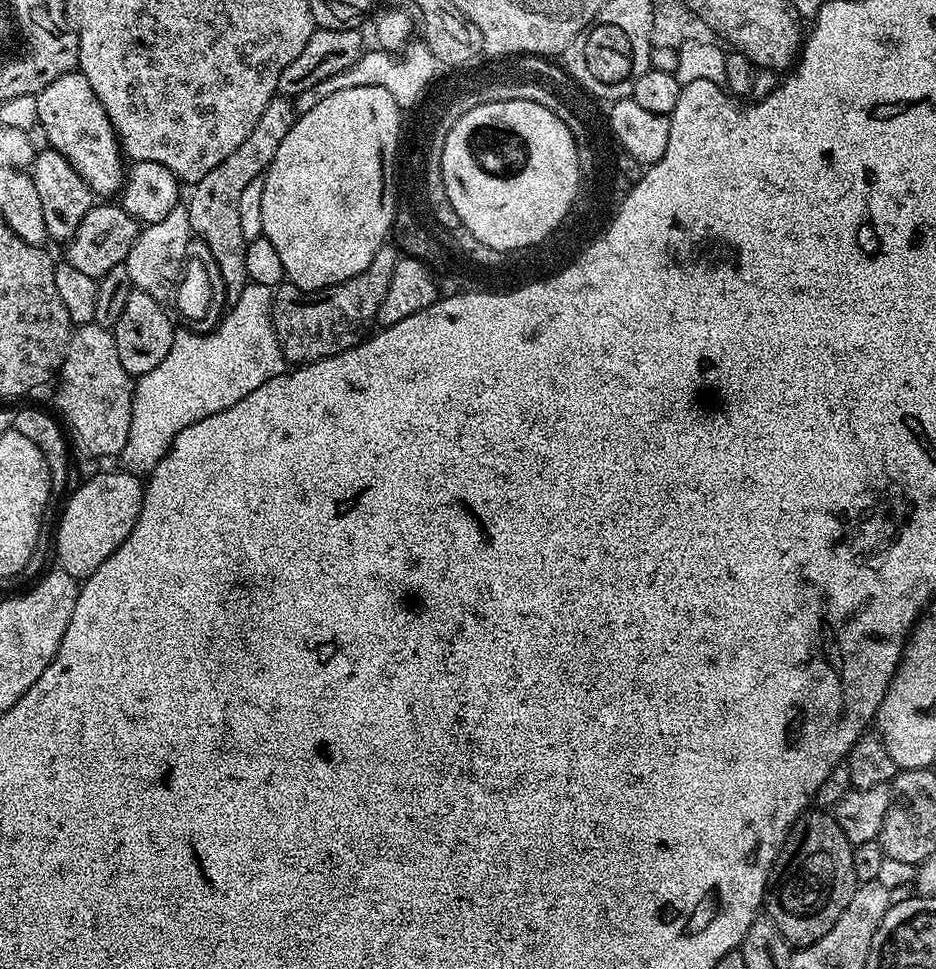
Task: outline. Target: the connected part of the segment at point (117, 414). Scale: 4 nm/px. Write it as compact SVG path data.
M95 322L79 325L68 343L59 380L56 404L60 407L63 423L80 435L80 444L90 455L119 457L130 434L134 378L122 370L118 346L114 346L111 331Z

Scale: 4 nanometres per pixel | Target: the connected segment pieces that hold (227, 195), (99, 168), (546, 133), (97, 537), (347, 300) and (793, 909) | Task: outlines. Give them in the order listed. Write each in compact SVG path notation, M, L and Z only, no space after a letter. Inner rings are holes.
M273 98L266 110L262 110L262 118L258 118L254 130L246 134L246 142L242 142L242 146L238 146L238 150L234 150L230 158L214 166L214 170L210 170L206 178L198 181L191 189L192 197L186 201L193 237L206 242L206 246L210 246L210 254L214 254L214 262L218 262L225 301L236 301L250 283L246 274L246 250L249 241L242 234L238 198L242 198L242 190L246 190L246 186L257 180L270 166L274 154L278 154L278 146L282 146L282 138L286 138L296 117L291 99Z
M73 70L54 78L54 82L37 92L35 97L38 123L42 130L46 130L49 145L72 163L93 194L100 198L115 197L124 186L126 160L119 139L90 82L86 82L79 70Z
M534 101L490 102L486 105L475 106L468 113L459 117L449 133L446 134L442 146L441 166L442 182L445 183L446 194L449 195L454 210L458 212L461 225L470 230L480 242L502 253L510 251L512 244L528 244L528 240L536 240L536 236L544 236L544 232L548 232L548 228L552 228L552 224L556 224L556 220L560 220L560 212L564 212L564 208L568 208L568 200L572 200L572 188L576 188L580 176L578 154L576 153L577 141L573 129L549 105Z
M117 470L90 477L74 492L67 497L68 505L60 516L60 529L56 532L56 556L60 559L62 571L83 582L96 573L102 562L111 558L114 550L126 542L130 530L134 530L144 501L144 484L141 477Z
M385 242L378 254L374 254L370 266L366 266L362 274L346 278L346 282L338 282L320 292L304 292L287 282L275 289L272 298L272 328L285 361L292 366L312 364L361 344L373 331L378 306L382 306L382 298L386 298L394 266L400 259L402 256L396 245Z
M805 811L804 815L799 816L792 823L792 829L788 831L778 858L772 865L771 872L768 873L768 887L763 902L768 919L774 922L774 926L778 926L778 930L786 937L789 944L803 946L818 942L818 938L822 938L822 934L826 934L826 930L830 930L834 922L838 922L838 914L846 910L850 898L854 898L858 881L854 874L853 847L846 834L842 834L842 826L838 826L835 815L827 811Z

